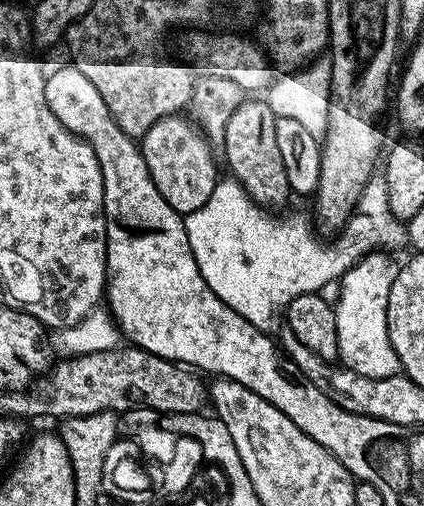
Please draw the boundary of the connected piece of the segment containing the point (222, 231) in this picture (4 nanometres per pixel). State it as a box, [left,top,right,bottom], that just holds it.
[184,176,407,331]

